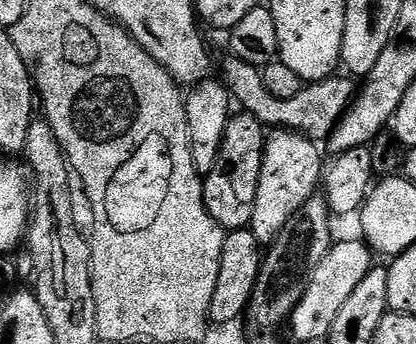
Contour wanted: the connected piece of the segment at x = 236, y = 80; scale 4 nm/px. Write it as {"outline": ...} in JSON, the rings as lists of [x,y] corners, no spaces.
{"outline":[[[231,55],[225,56],[223,84],[228,86],[229,93],[232,94],[235,104],[243,112],[254,115],[260,124],[272,131],[287,131],[289,133],[300,133],[303,137],[317,143],[327,142],[332,128],[340,122],[348,106],[351,105],[354,96],[354,85],[347,76],[333,75],[325,81],[305,84],[298,95],[293,95],[290,99],[277,99],[266,91],[262,83],[260,69],[254,65],[248,65],[244,61],[238,60]]]}

